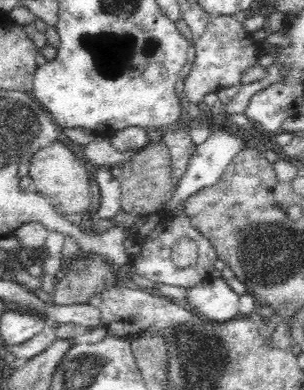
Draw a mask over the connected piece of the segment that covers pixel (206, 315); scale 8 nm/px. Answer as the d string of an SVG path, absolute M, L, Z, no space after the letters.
M211 277L187 288L186 305L207 321L227 322L240 316L239 297L222 277Z

